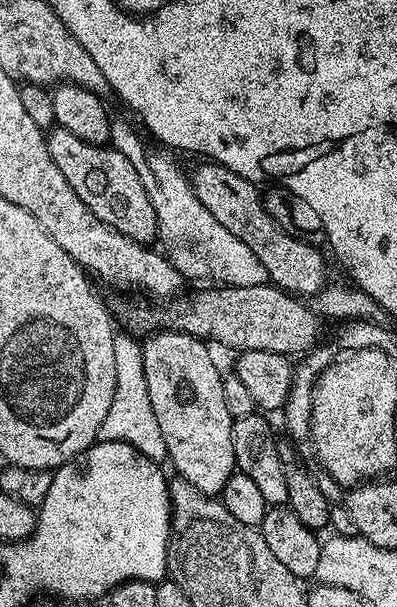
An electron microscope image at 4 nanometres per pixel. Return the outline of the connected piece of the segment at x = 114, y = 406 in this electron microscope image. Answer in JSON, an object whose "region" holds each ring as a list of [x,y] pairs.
{"region":[[[129,333],[114,334],[115,345],[115,397],[111,397],[111,409],[103,417],[101,439],[129,443],[145,459],[164,460],[167,456],[167,445],[163,433],[159,433],[159,421],[155,421],[155,409],[151,409],[151,393],[147,393],[147,373],[143,369],[143,346],[136,343]]]}

